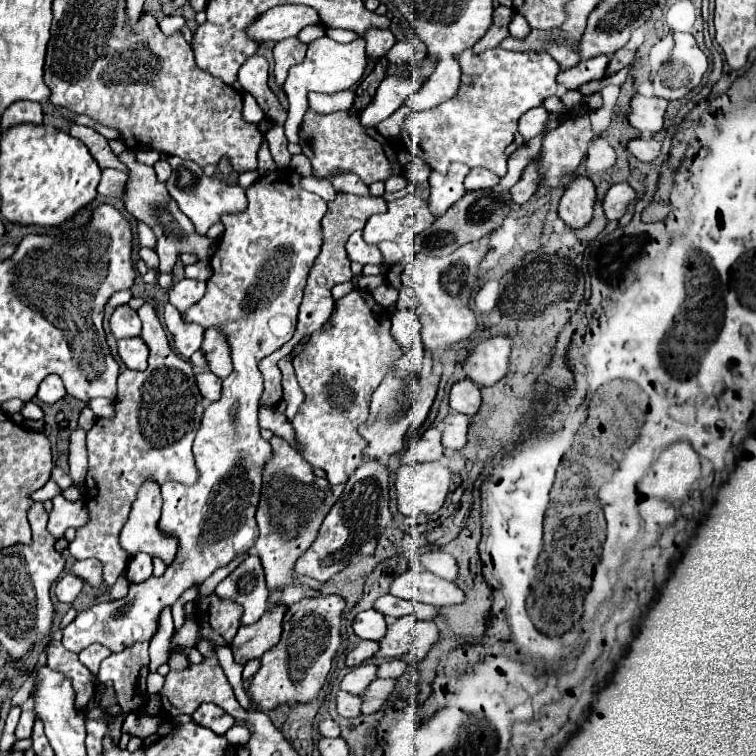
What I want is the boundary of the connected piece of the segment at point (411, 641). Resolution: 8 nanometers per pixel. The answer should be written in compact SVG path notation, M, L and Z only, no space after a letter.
M399 617L393 625L389 625L387 635L379 641L381 649L375 657L397 659L415 651L417 659L425 659L427 653L439 641L439 629L433 621L419 621L415 617Z

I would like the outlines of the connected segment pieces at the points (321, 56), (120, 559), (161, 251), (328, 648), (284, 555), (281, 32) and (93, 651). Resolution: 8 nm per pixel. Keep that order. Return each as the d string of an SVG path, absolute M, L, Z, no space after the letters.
M321 37L309 43L307 57L289 69L289 75L285 79L285 93L289 97L289 117L285 121L285 135L289 143L299 143L299 125L303 121L303 115L307 113L307 93L309 91L321 91L321 93L337 93L351 89L367 65L367 55L365 55L365 41L359 37L351 43L337 43L329 37Z
M141 307L139 319L143 321L141 337L149 347L149 367L145 371L123 371L117 379L117 401L115 411L117 415L113 419L97 419L93 429L87 433L87 451L89 451L89 471L85 479L85 505L89 509L91 521L89 525L77 529L77 537L73 543L69 543L69 553L75 559L99 559L103 563L103 585L101 591L105 591L109 585L117 581L117 577L127 567L129 555L119 547L119 531L127 523L131 513L131 503L135 503L135 495L139 493L139 487L143 485L143 479L155 479L155 483L163 485L167 481L179 481L183 485L195 483L199 477L199 471L195 471L195 457L191 451L193 437L199 429L201 415L203 415L203 397L197 389L193 365L179 357L165 335L165 329L153 311L153 307Z
M125 149L119 155L119 159L129 167L129 183L127 183L127 189L125 189L125 195L123 195L125 209L153 229L153 233L157 237L155 251L159 255L159 269L161 269L161 273L173 271L175 261L183 253L193 253L193 255L197 255L197 259L209 261L213 257L213 253L215 253L215 243L217 241L209 239L207 235L199 235L195 231L195 225L191 223L191 219L187 219L183 215L183 211L179 211L179 205L175 203L175 199L171 199L171 195L167 195L165 183L157 181L155 169L137 163L135 161L135 153L129 151L129 149Z
M317 595L299 603L287 605L283 619L281 641L261 657L261 667L249 685L249 697L257 711L267 713L283 705L311 703L319 697L327 675L333 667L337 651L343 649L341 639L341 613L345 599L339 595Z
M275 437L269 443L275 449L275 457L267 463L267 471L263 471L263 491L257 507L259 539L255 543L255 551L263 563L269 591L277 591L293 585L299 555L303 555L303 551L307 551L307 547L315 541L327 511L343 493L343 487L331 487L327 479L319 477L309 481L309 463L295 453L285 439Z
M277 5L259 15L259 19L253 19L247 27L247 35L257 43L277 43L297 35L305 25L315 23L319 23L319 15L307 5Z
M94 643L87 647L87 649L83 649L81 653L79 653L79 659L81 659L81 663L85 665L85 667L89 667L89 671L95 675L95 681L99 683L99 679L97 679L97 671L99 671L99 665L101 665L101 661L105 659L105 657L109 657L111 655L111 651L107 649L107 647Z

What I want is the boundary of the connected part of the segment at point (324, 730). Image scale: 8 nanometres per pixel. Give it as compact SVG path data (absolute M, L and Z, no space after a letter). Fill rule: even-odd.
M325 719L319 723L319 733L323 737L339 737L341 735L341 729L339 729L339 723L333 721L333 719Z

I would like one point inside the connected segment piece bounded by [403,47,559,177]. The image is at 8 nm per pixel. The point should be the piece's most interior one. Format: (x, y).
(476, 127)

